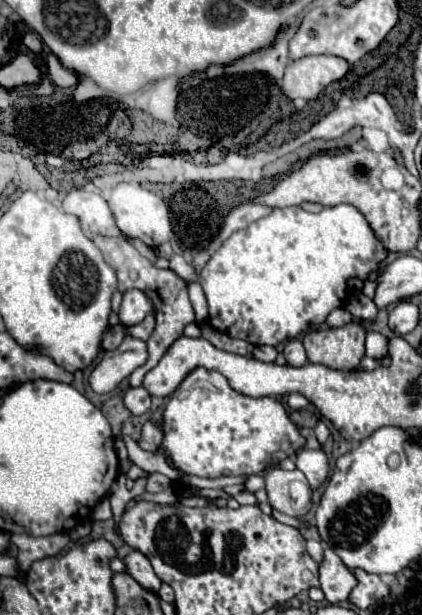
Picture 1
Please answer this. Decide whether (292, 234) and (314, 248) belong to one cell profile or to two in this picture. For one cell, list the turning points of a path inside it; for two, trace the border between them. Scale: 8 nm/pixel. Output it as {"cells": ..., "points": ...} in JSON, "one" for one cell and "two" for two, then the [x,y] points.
{"cells":"one","points":[[304,239]]}

